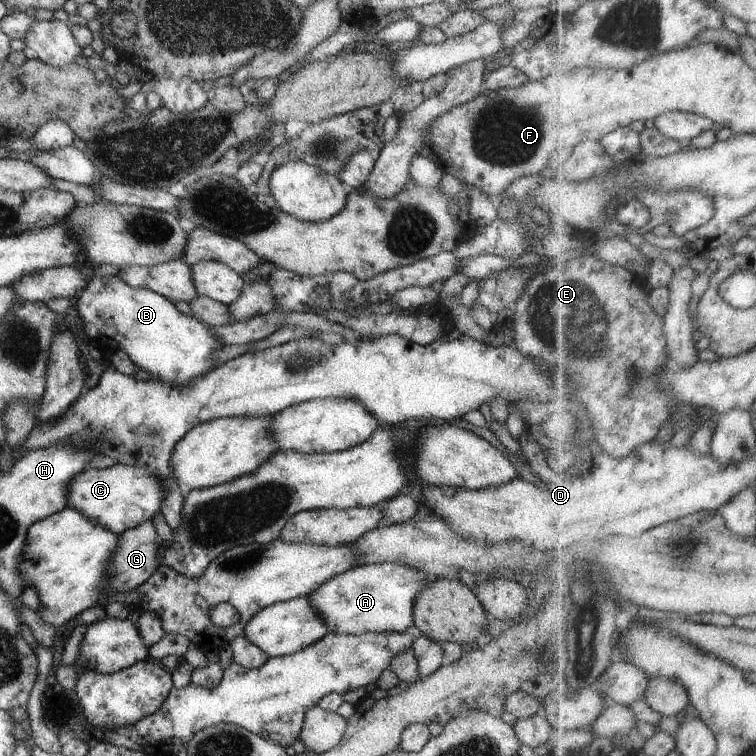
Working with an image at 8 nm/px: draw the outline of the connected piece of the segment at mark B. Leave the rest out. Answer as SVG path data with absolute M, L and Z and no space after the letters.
M96 276L86 284L82 292L72 299L73 314L82 320L84 332L88 336L89 344L99 347L122 350L126 353L137 369L146 371L156 382L170 382L174 386L192 384L194 378L202 378L216 368L214 352L220 350L224 344L214 338L212 327L194 316L180 312L174 303L146 288L132 288L120 276Z

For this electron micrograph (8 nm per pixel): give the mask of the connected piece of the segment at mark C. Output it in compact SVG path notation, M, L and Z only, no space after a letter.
M116 463L104 470L87 468L80 472L68 488L68 506L84 514L88 520L100 522L106 530L114 534L123 534L126 530L136 528L140 524L152 520L160 510L160 502L166 492L160 484L158 474L154 474L148 466L129 466Z

